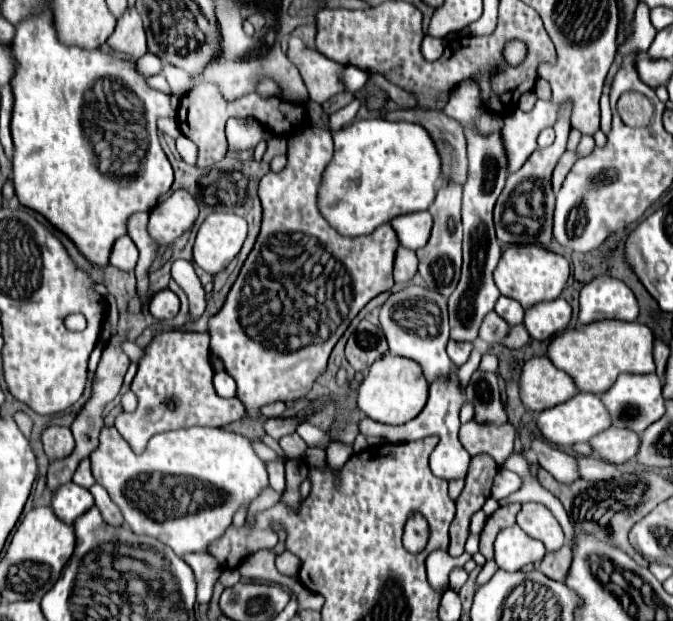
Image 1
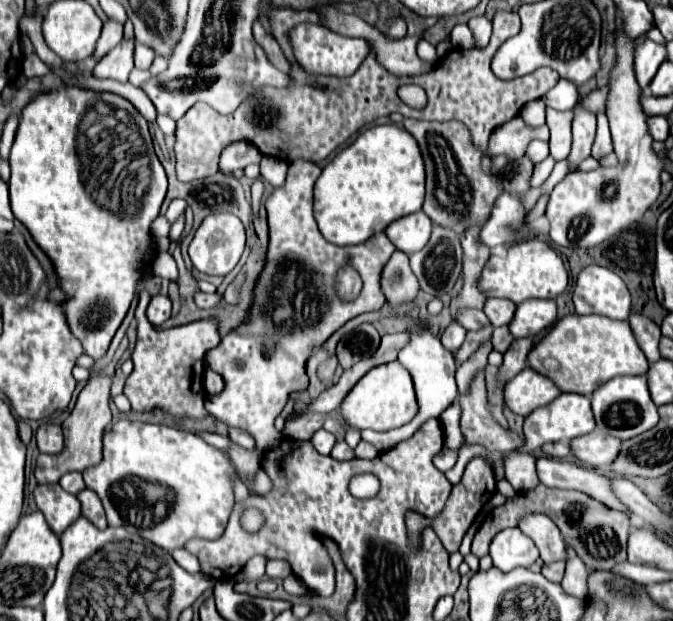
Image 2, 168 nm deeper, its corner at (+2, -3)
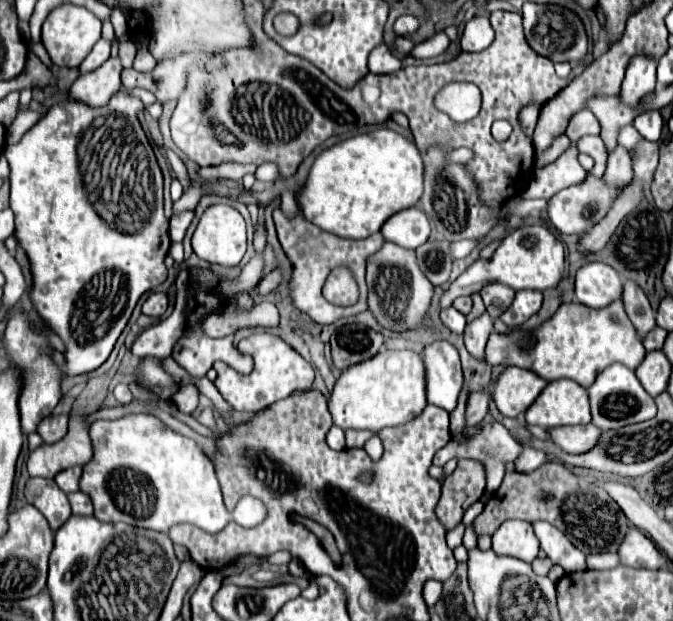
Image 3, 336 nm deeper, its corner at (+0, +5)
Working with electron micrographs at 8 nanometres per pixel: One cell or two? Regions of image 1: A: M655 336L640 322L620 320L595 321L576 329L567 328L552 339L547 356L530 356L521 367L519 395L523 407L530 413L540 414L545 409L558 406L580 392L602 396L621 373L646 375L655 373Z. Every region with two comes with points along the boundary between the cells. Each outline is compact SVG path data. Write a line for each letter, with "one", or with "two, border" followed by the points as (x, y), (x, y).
A: two, border (547, 356), (570, 377), (581, 391)

